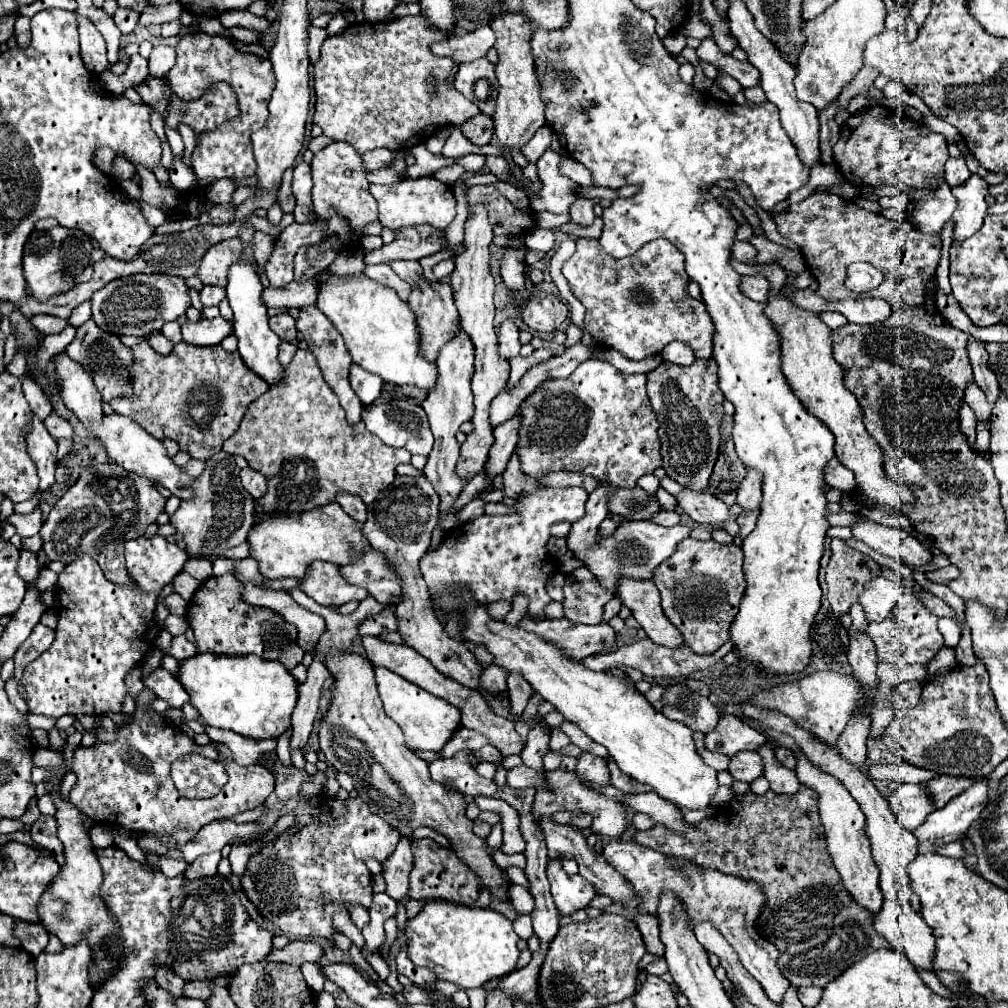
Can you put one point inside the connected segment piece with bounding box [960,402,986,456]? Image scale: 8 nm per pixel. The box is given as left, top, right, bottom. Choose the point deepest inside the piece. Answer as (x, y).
(968, 420)

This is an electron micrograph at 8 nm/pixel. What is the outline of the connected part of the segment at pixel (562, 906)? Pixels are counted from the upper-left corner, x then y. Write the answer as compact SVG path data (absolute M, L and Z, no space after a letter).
M560 858L548 860L548 880L552 886L552 898L562 914L562 922L570 918L576 910L582 910L594 898L592 886L582 876L568 876L560 864Z

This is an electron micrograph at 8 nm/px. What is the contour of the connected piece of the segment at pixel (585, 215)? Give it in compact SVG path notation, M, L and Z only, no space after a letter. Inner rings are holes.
M576 198L576 202L570 206L570 216L572 216L572 222L576 224L582 224L582 226L588 226L594 222L594 202L588 200L588 198Z

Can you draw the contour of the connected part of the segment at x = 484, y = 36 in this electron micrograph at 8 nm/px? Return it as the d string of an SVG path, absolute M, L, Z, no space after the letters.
M480 26L464 36L452 36L438 44L432 44L430 50L436 56L450 56L456 64L464 64L484 58L488 50L494 46L494 42L496 42L494 30L490 26Z

